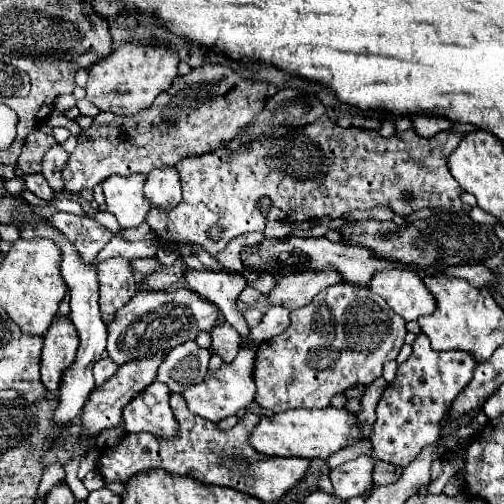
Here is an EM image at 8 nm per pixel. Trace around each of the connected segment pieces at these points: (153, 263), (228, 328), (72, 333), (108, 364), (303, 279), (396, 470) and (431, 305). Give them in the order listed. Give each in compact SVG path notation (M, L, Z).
M137 258L133 264L135 264L135 270L139 270L139 272L147 272L147 274L157 272L157 270L161 268L161 264L159 264L157 260L151 260L151 258Z
M223 322L211 330L211 352L219 354L223 362L229 364L239 352L239 338L239 332L229 322Z
M53 318L49 332L43 336L45 346L41 354L41 382L45 388L55 394L61 384L61 374L71 366L77 354L79 336L69 318Z
M103 358L93 366L93 374L95 374L95 384L103 384L107 378L111 378L117 372L117 364L111 358Z
M325 266L325 270L307 270L301 274L281 276L277 288L269 294L271 304L281 304L289 310L297 310L311 302L323 288L341 284L343 278L333 270L333 266Z
M379 462L375 466L375 472L373 472L373 482L375 484L381 484L381 486L387 486L387 484L393 484L399 480L403 468L401 466L395 466L395 464L383 464Z
M381 270L369 288L379 294L405 322L435 312L435 298L413 270Z

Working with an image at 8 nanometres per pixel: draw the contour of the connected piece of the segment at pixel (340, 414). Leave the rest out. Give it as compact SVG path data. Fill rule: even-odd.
M343 408L289 410L273 416L263 416L249 434L249 444L265 456L297 456L297 458L329 458L329 454L355 444L359 440L357 416Z

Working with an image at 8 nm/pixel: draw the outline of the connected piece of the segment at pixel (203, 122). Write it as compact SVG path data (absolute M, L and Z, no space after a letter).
M203 64L187 76L177 76L171 90L141 114L123 116L99 112L93 124L77 138L77 148L69 156L63 180L69 192L93 188L111 174L149 174L157 168L175 166L181 158L213 152L221 142L229 142L263 110L267 84L241 78L227 66Z

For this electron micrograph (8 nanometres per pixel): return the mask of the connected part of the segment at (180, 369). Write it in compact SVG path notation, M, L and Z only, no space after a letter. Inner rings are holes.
M183 342L173 348L159 366L157 380L167 384L171 392L185 392L189 386L199 384L207 374L211 352L199 348L197 342Z

